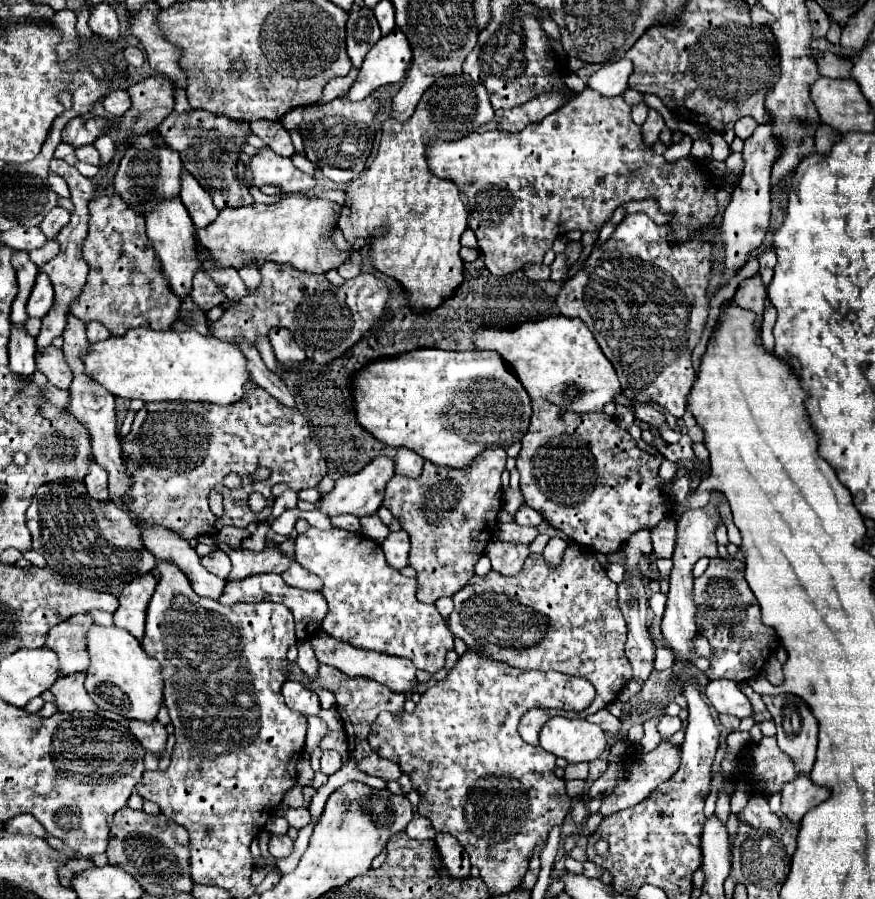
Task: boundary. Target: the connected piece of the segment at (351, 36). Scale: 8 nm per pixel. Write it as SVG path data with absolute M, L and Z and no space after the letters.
M361 8L349 14L347 20L347 54L353 62L353 68L361 68L365 54L381 38L379 24L373 16L373 10Z

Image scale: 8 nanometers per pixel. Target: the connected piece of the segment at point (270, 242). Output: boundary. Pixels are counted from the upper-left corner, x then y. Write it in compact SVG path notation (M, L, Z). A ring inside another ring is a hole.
M287 194L275 204L249 204L221 210L215 224L209 224L207 230L197 230L197 240L199 246L211 252L211 258L219 266L239 268L243 262L255 262L259 266L271 260L277 264L291 264L303 272L323 274L331 268L339 268L353 250L361 250L369 244L367 238L357 238L349 250L339 250L333 244L333 234L339 230L335 220L341 210L341 204L327 198Z

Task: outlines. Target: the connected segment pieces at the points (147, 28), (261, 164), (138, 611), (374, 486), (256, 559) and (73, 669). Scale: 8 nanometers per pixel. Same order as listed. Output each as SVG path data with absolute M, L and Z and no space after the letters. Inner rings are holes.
M145 4L143 10L137 16L131 16L131 34L139 38L147 52L147 60L151 70L157 74L165 74L173 86L175 86L175 110L185 112L189 110L189 102L185 96L185 86L187 86L187 70L181 68L181 58L183 52L179 46L171 44L159 24L157 24L157 14L159 14L159 4Z
M261 148L251 156L247 170L253 174L255 186L279 186L283 192L307 192L317 184L317 178L303 174L293 166L291 158L283 158L271 148Z
M155 574L139 576L131 584L127 584L125 590L119 594L119 608L113 614L115 624L119 628L129 630L137 640L143 640L145 636L145 610L155 590L155 584L157 584Z
M375 456L363 470L359 470L357 474L349 474L349 476L341 476L335 482L335 488L321 498L317 504L319 508L327 514L327 516L339 516L339 514L355 514L355 516L369 516L369 514L377 514L379 506L383 504L385 498L385 486L387 482L395 476L395 460L389 456Z
M225 546L227 556L231 558L231 574L229 580L243 580L247 576L255 574L267 574L267 572L285 572L287 558L279 552L279 548L265 548L261 552L253 550L231 550Z
M73 616L63 624L51 628L47 636L47 648L59 656L59 674L71 676L85 672L89 666L87 656L87 628L93 624L91 616Z

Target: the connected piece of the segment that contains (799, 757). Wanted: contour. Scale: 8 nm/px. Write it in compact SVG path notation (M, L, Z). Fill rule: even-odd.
M787 694L777 696L763 696L763 702L767 704L767 710L773 714L773 722L777 726L777 744L779 748L789 754L795 762L797 772L811 772L815 762L815 750L817 750L817 728L819 722L813 716L811 708L803 698L787 698Z

